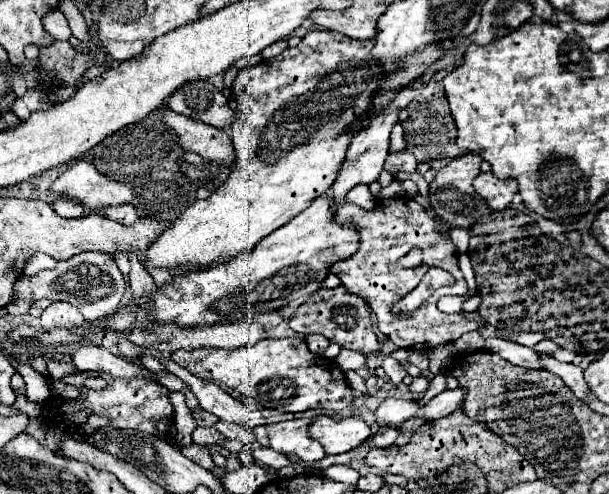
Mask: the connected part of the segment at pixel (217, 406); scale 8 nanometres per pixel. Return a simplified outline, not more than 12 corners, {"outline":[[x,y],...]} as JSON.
{"outline":[[171,359],[165,367],[187,381],[199,407],[245,427],[265,423],[261,409],[243,405],[217,383],[187,373]]}

